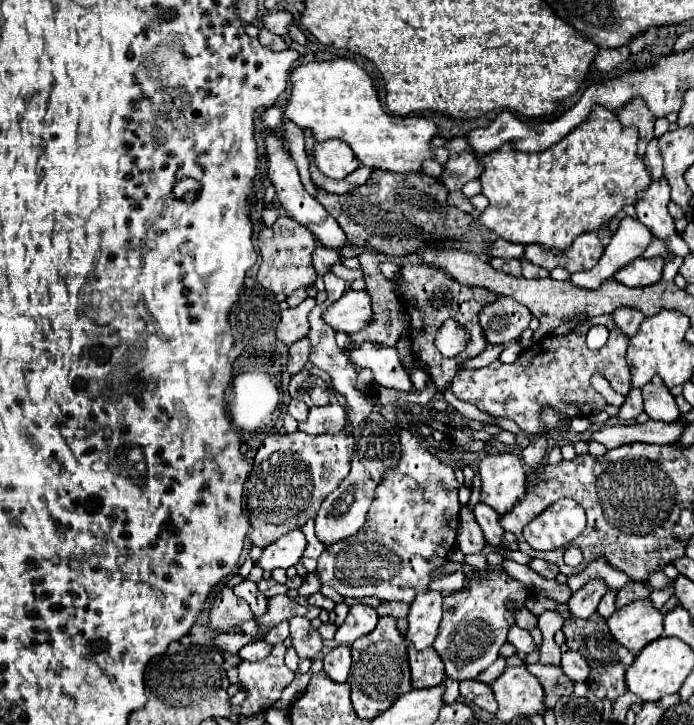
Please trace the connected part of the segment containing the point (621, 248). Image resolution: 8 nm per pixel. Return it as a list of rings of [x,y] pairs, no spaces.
[[[624,217],[616,233],[612,235],[608,247],[604,249],[600,261],[590,271],[572,273],[570,281],[578,287],[598,289],[604,279],[614,277],[616,271],[620,271],[634,259],[642,257],[644,249],[650,245],[652,239],[654,235],[646,225],[642,225],[634,217]]]

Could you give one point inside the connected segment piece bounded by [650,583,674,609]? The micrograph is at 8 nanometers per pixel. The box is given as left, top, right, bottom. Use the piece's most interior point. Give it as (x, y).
(659, 596)

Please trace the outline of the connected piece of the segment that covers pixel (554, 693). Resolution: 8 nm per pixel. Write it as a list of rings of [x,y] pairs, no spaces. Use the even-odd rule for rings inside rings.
[[[542,663],[526,665],[526,669],[538,677],[542,689],[544,689],[544,707],[550,709],[556,705],[556,701],[568,693],[574,691],[574,683],[562,673],[560,667],[550,667]]]

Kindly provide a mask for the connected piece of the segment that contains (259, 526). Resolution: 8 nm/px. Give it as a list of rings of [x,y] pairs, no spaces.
[[[300,431],[290,435],[278,435],[278,433],[268,435],[254,457],[254,467],[246,481],[246,511],[252,523],[250,541],[258,547],[266,547],[284,533],[298,529],[308,519],[314,519],[316,509],[320,509],[320,503],[348,475],[352,451],[354,451],[354,439],[348,437],[344,431],[334,435],[308,435]]]

